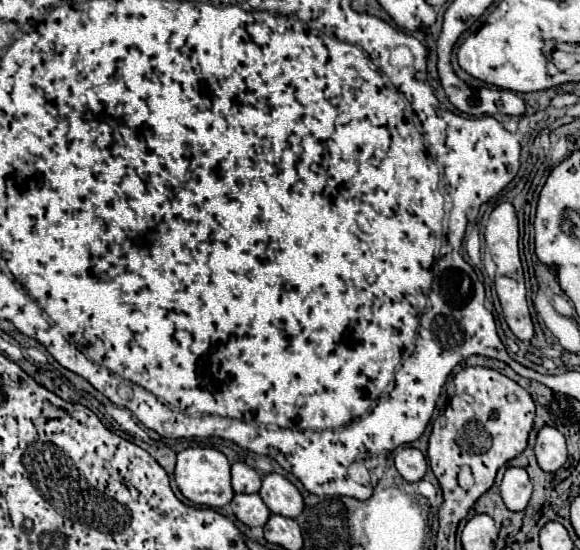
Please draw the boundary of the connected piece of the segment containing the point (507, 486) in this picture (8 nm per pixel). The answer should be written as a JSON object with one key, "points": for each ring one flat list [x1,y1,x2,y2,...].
{"points":[[508,468,502,484,500,484,500,496,508,510,520,512,528,506,532,494,532,484,528,480,528,474,524,468]]}

